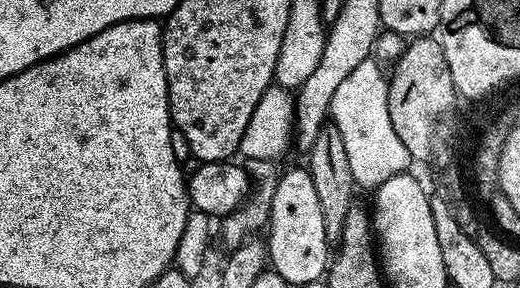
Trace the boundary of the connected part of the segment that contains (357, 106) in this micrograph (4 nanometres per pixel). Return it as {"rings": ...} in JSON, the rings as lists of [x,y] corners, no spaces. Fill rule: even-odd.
{"rings":[[[370,57],[340,83],[331,103],[329,115],[333,126],[339,129],[343,137],[353,182],[358,188],[363,187],[369,191],[375,191],[393,176],[408,172],[413,163],[403,141],[392,128],[390,109],[387,107],[388,96],[386,72],[375,58]]]}

